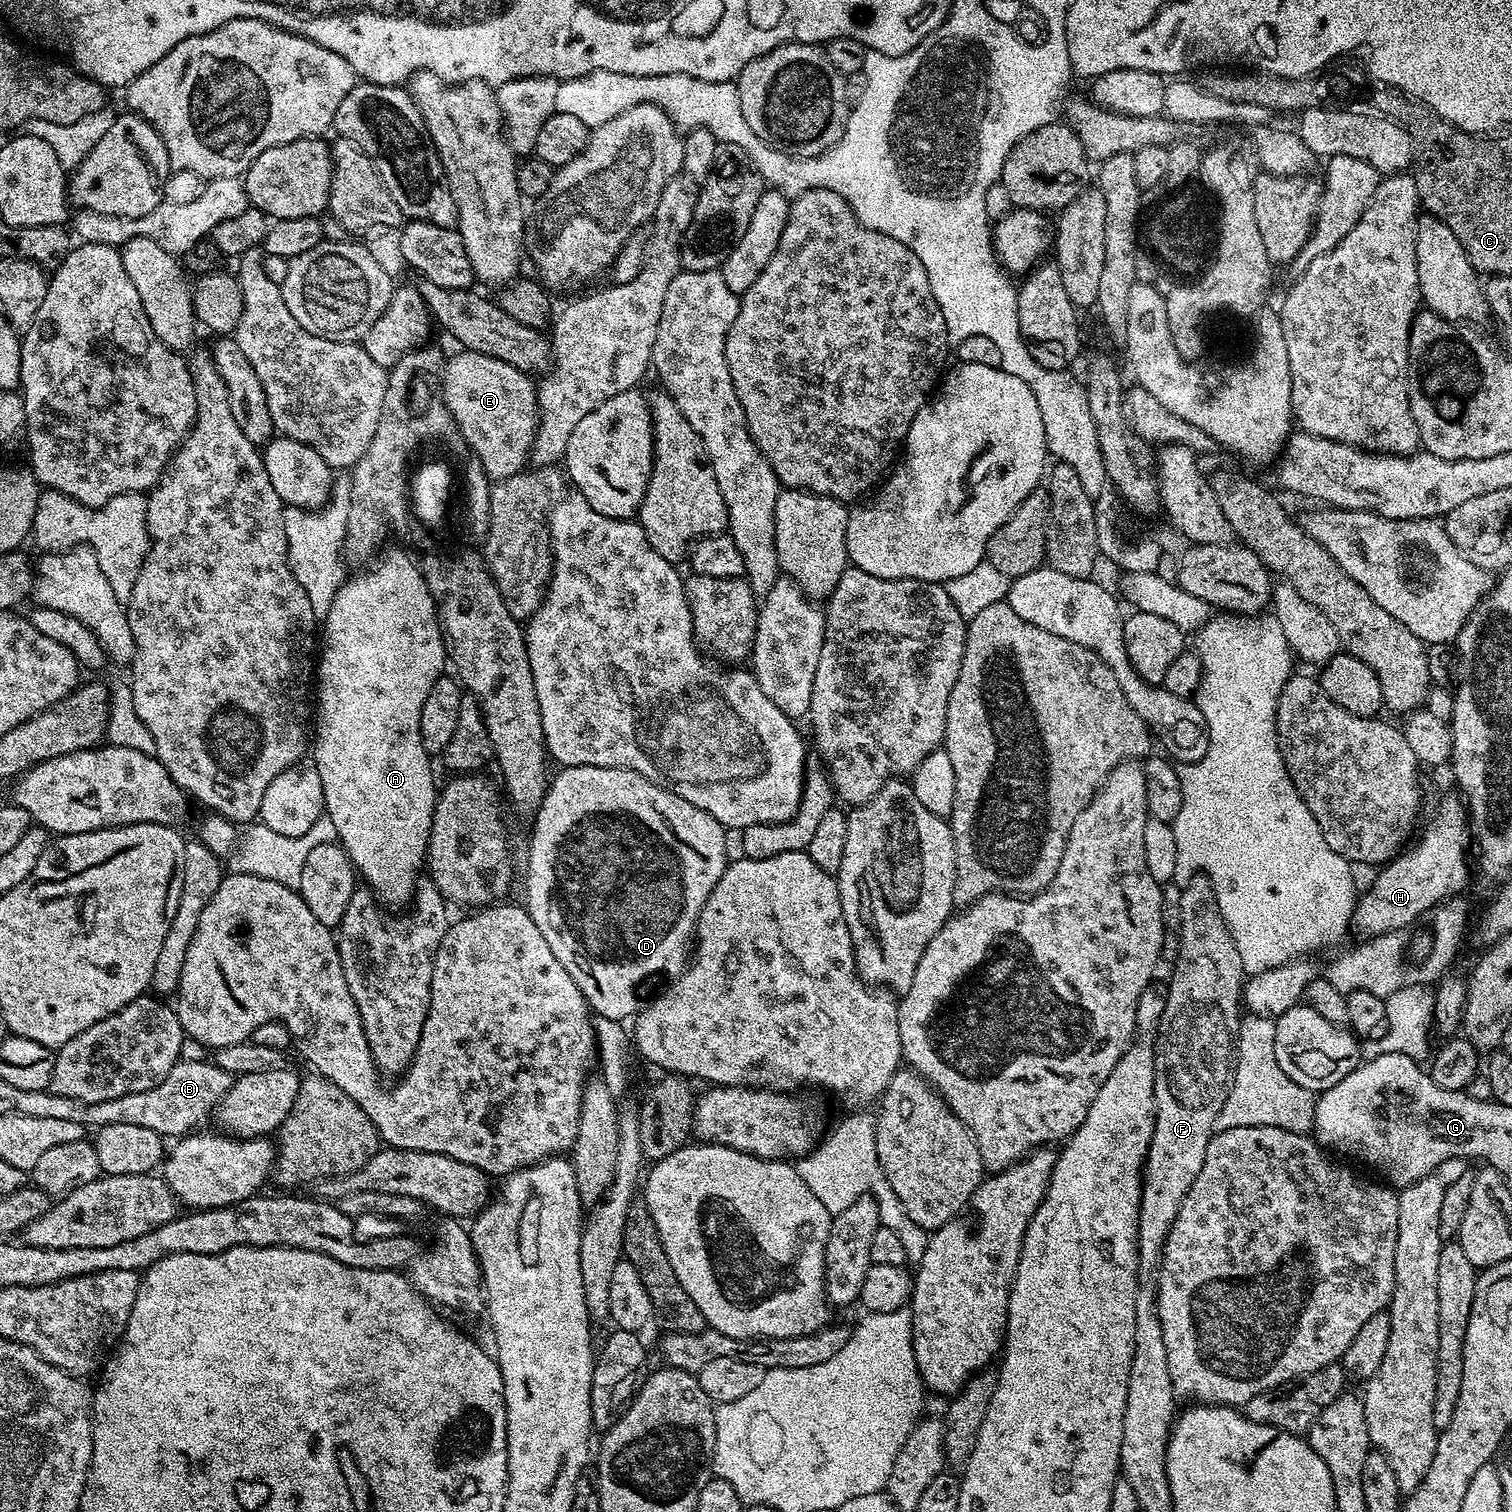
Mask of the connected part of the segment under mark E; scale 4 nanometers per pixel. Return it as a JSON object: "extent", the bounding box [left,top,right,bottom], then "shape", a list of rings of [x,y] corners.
{"extent":[442,350,540,482],"shape":[[[467,350],[457,353],[457,356],[447,357],[442,391],[446,406],[460,431],[459,439],[468,443],[471,455],[482,462],[488,479],[493,482],[525,471],[532,454],[534,434],[540,424],[537,385],[533,377],[510,366],[510,362],[502,362],[486,354]]]}

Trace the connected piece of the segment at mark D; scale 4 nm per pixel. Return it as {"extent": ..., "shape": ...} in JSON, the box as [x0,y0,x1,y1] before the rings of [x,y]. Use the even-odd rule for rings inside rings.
{"extent":[524,766,730,1022],"shape":[[[574,766],[574,767],[573,767],[573,768],[565,768],[565,767],[561,767],[561,768],[560,768],[560,769],[559,769],[559,771],[560,771],[560,773],[558,773],[558,774],[557,774],[557,776],[556,776],[556,773],[555,773],[555,775],[553,775],[553,776],[552,776],[552,777],[551,777],[551,780],[550,780],[550,783],[549,783],[549,785],[548,785],[548,788],[547,788],[547,789],[546,789],[546,790],[545,790],[545,791],[544,791],[544,797],[543,797],[543,798],[542,798],[542,802],[541,802],[541,803],[540,803],[540,808],[539,808],[539,809],[538,809],[538,811],[537,811],[537,812],[536,812],[536,813],[535,813],[535,814],[534,814],[534,819],[533,819],[533,820],[536,820],[536,821],[534,821],[534,822],[533,822],[533,824],[532,824],[532,841],[530,841],[530,842],[529,842],[529,844],[528,844],[528,877],[526,877],[526,878],[525,878],[525,880],[524,880],[524,884],[525,884],[525,886],[526,886],[526,887],[528,887],[528,901],[526,901],[526,907],[527,907],[527,910],[528,910],[528,913],[529,913],[529,914],[530,914],[530,918],[534,918],[534,926],[538,926],[538,930],[542,930],[542,938],[546,938],[546,943],[547,943],[547,944],[548,944],[548,945],[550,945],[550,950],[554,950],[554,958],[558,958],[558,962],[562,962],[562,966],[566,966],[566,971],[567,971],[567,972],[569,972],[569,974],[570,974],[570,978],[574,978],[574,982],[575,982],[575,983],[576,983],[576,985],[577,985],[577,986],[578,986],[578,990],[582,990],[582,994],[583,994],[583,995],[584,995],[584,997],[585,997],[585,998],[586,998],[586,1002],[587,1002],[587,1003],[588,1003],[588,1006],[589,1006],[589,1008],[591,1008],[591,1009],[592,1009],[592,1011],[593,1011],[593,1013],[595,1013],[595,1015],[596,1015],[596,1016],[597,1016],[597,1017],[600,1017],[600,1016],[605,1016],[605,1018],[606,1018],[606,1019],[608,1019],[608,1020],[605,1020],[605,1021],[608,1021],[608,1022],[624,1022],[624,1021],[622,1021],[622,1020],[624,1020],[624,1019],[626,1019],[626,1018],[627,1018],[627,1016],[629,1016],[629,1018],[632,1018],[632,1017],[635,1017],[635,1016],[636,1016],[636,1015],[637,1015],[637,1013],[639,1013],[639,1011],[640,1011],[640,1009],[641,1009],[641,1007],[642,1007],[642,999],[641,999],[641,1000],[640,1000],[640,995],[642,995],[642,994],[643,994],[643,992],[644,992],[644,991],[646,991],[646,990],[647,990],[647,988],[652,988],[652,987],[654,987],[654,986],[655,986],[655,984],[656,984],[656,983],[658,983],[658,982],[659,982],[659,980],[660,980],[660,976],[668,976],[668,977],[667,977],[667,978],[675,978],[675,977],[678,977],[678,976],[680,976],[680,975],[682,975],[682,974],[683,974],[683,973],[684,973],[684,969],[685,969],[685,967],[686,967],[686,963],[687,963],[687,962],[688,962],[688,961],[689,961],[689,958],[690,958],[690,941],[691,941],[691,940],[692,940],[692,939],[693,939],[693,936],[694,936],[694,933],[695,933],[695,931],[696,931],[696,920],[697,920],[697,919],[698,919],[698,917],[700,917],[700,911],[701,911],[701,910],[702,910],[702,906],[706,906],[706,898],[710,898],[710,894],[711,894],[711,893],[712,893],[712,891],[713,891],[713,890],[714,890],[714,886],[718,886],[718,878],[722,878],[722,874],[723,874],[723,873],[724,873],[724,870],[725,870],[725,868],[727,868],[727,867],[728,867],[728,865],[729,865],[729,863],[730,863],[730,855],[729,855],[729,856],[728,856],[728,844],[727,844],[727,842],[726,842],[726,841],[724,841],[724,835],[726,835],[726,829],[725,829],[725,827],[724,827],[724,825],[722,825],[722,824],[719,824],[719,822],[717,822],[717,821],[716,821],[716,820],[715,820],[715,818],[713,818],[713,816],[711,816],[711,815],[710,815],[710,814],[706,814],[706,810],[698,810],[698,806],[694,806],[694,802],[686,802],[686,798],[682,798],[682,797],[681,797],[681,796],[679,796],[679,795],[678,795],[678,794],[674,794],[674,793],[673,793],[673,792],[671,792],[671,791],[670,791],[670,790],[666,790],[666,789],[665,789],[665,788],[663,788],[663,787],[662,787],[662,786],[658,786],[658,785],[657,785],[657,784],[655,784],[655,783],[654,783],[654,782],[650,782],[650,781],[649,781],[649,780],[647,780],[647,779],[646,779],[646,778],[642,778],[642,774],[638,774],[638,773],[637,773],[637,772],[635,772],[635,771],[634,771],[634,770],[626,770],[626,769],[625,769],[625,768],[599,768],[599,767],[598,767],[598,766]]]}

